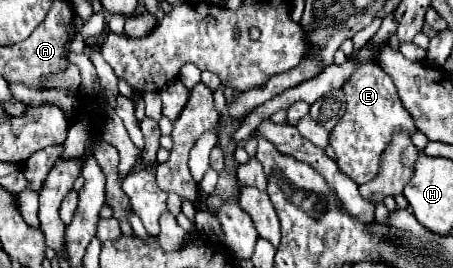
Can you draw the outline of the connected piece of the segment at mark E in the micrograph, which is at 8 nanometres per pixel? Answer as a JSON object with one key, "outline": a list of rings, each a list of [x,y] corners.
{"outline":[[[367,63],[365,67],[359,67],[341,89],[347,97],[347,109],[341,121],[331,129],[329,143],[335,149],[339,169],[347,173],[355,183],[363,185],[377,177],[383,151],[391,145],[391,137],[401,131],[413,135],[417,133],[417,127],[411,113],[403,107],[393,79],[383,71],[379,63]]]}

